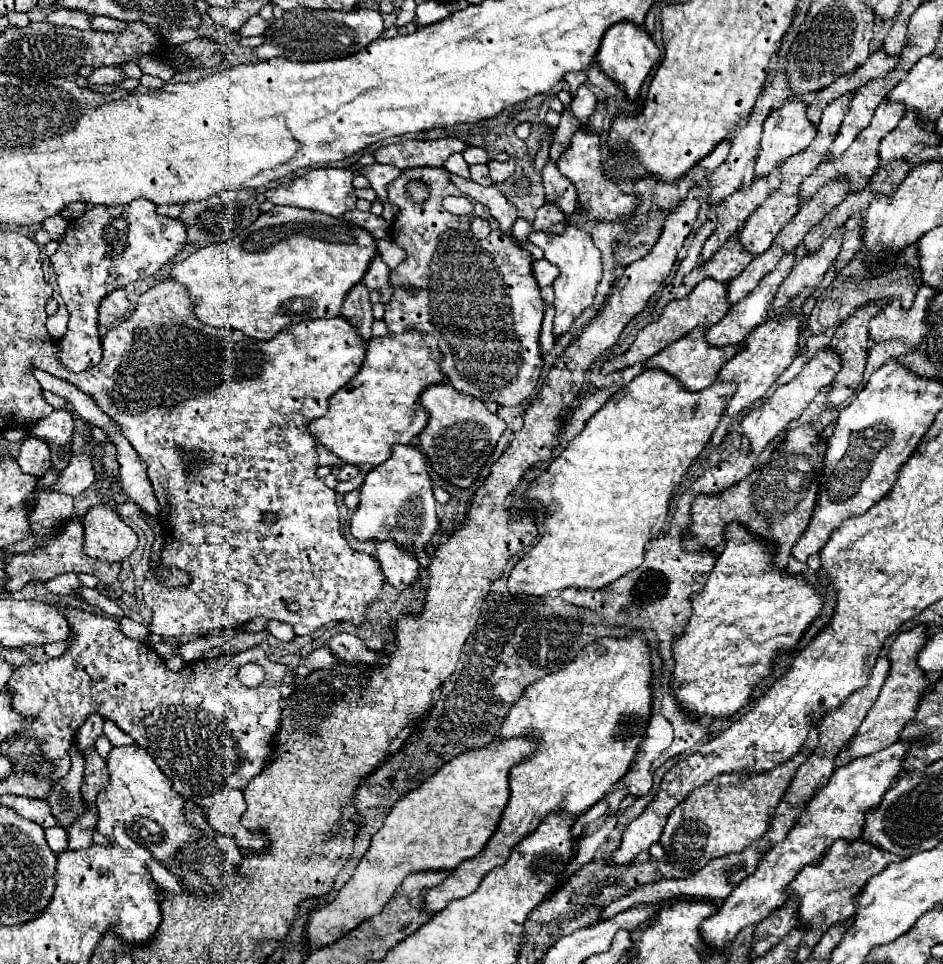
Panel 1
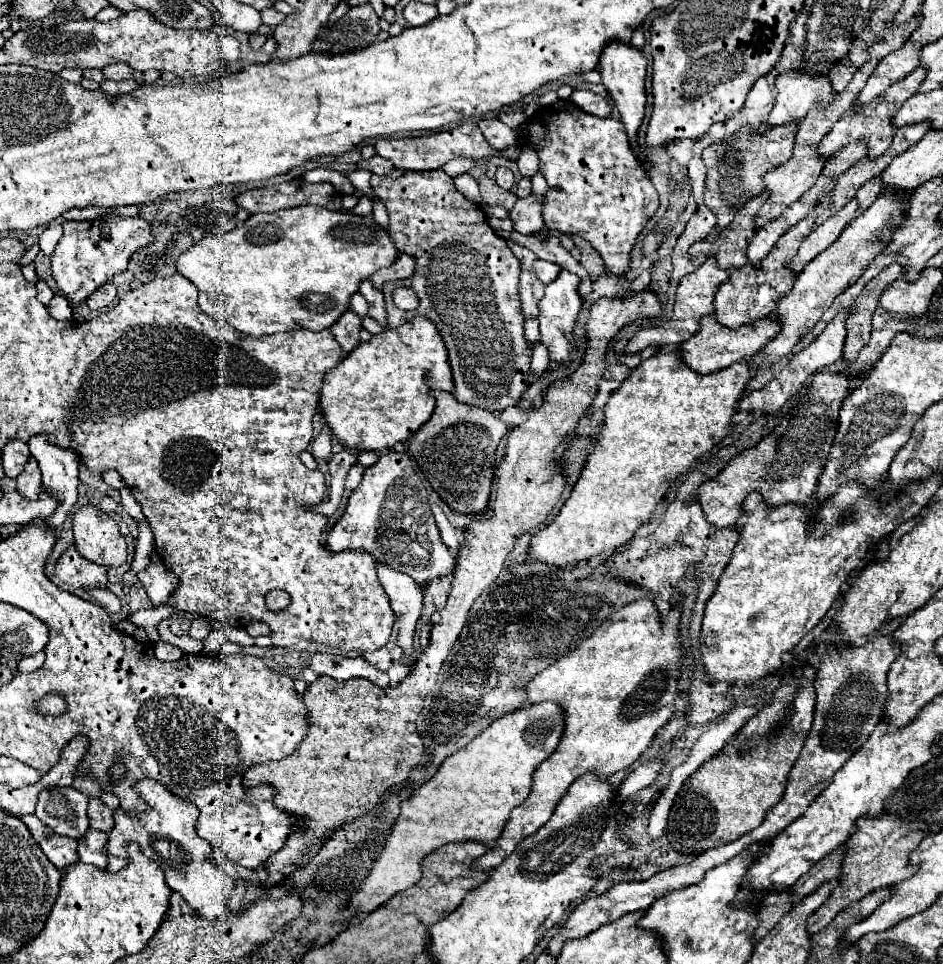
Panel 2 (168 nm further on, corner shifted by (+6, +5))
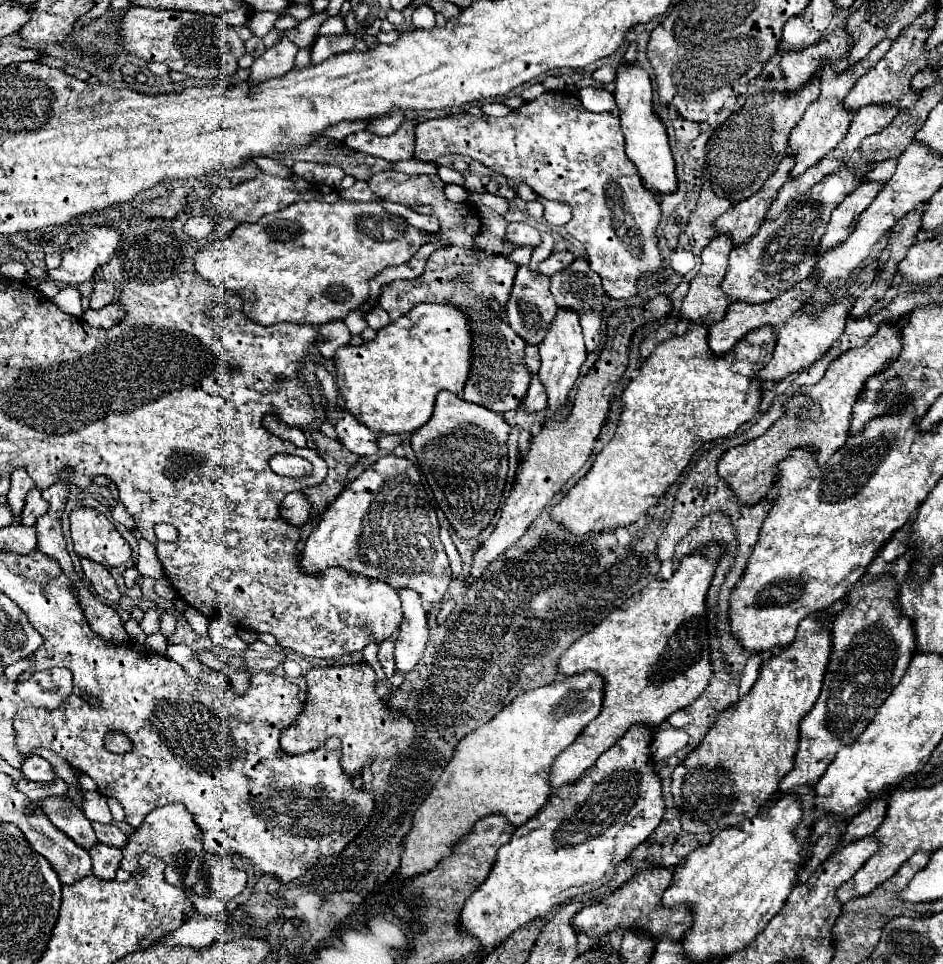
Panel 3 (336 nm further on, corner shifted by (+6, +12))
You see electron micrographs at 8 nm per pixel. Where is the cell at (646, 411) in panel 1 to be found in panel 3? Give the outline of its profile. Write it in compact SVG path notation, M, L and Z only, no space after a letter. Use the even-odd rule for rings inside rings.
M692 326L684 336L674 336L656 346L656 350L644 360L640 374L626 386L622 392L622 416L612 440L598 452L592 468L580 482L558 502L550 518L564 526L572 536L586 536L590 532L602 532L606 528L630 526L640 520L652 506L658 504L658 498L672 486L682 470L690 464L692 454L716 438L724 438L744 422L752 420L758 412L760 390L756 374L770 362L776 336L770 326L748 332L726 356L712 356L708 350L708 328Z

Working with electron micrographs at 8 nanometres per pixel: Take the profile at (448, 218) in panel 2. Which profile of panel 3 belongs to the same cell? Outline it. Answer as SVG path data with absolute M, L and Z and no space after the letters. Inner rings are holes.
M386 170L372 174L368 178L368 186L382 200L398 202L408 208L430 206L432 214L440 220L440 230L436 234L430 234L430 242L446 242L442 248L430 254L422 276L410 282L394 280L386 284L380 292L378 304L388 312L390 320L398 320L420 302L438 302L460 308L470 320L472 330L472 364L466 386L460 392L462 400L486 406L498 414L518 408L530 384L530 372L524 362L526 342L522 342L522 338L510 328L506 318L502 318L490 308L490 300L506 308L506 300L510 298L518 264L510 262L510 258L504 254L488 254L480 248L474 248L476 234L480 232L478 206L470 202L458 204L448 200L444 194L446 184L438 178L438 174L408 176Z

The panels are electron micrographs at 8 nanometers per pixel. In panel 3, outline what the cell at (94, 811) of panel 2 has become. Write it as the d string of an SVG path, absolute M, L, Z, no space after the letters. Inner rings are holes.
M92 822L92 828L96 832L96 838L104 844L110 844L110 846L116 846L116 848L122 848L122 844L126 842L126 834L114 824L102 824L102 822Z

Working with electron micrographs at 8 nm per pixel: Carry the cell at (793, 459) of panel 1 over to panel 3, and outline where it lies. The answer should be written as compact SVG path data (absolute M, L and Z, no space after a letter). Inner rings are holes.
M892 324L880 326L878 332L864 346L852 348L834 362L830 362L826 374L818 384L802 386L790 398L784 416L778 418L764 436L726 450L718 460L718 476L736 494L736 500L748 506L756 504L770 488L772 482L770 478L774 478L774 466L796 448L802 446L814 448L812 452L818 456L820 466L824 466L830 460L830 456L848 440L852 404L856 402L858 392L864 388L866 378L886 368L890 360L896 360L898 352L900 352L898 326Z

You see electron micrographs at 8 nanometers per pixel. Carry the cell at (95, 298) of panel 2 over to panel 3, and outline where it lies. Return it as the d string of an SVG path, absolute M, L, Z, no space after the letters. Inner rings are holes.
M100 280L94 284L94 292L90 294L90 308L92 310L98 310L98 308L104 308L108 304L114 302L114 286L106 280Z

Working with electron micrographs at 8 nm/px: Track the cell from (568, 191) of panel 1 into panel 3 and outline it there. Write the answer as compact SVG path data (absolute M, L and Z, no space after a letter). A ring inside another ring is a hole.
M508 224L508 232L506 238L510 242L514 242L516 246L538 246L540 240L540 232L536 228L532 228L530 224Z

